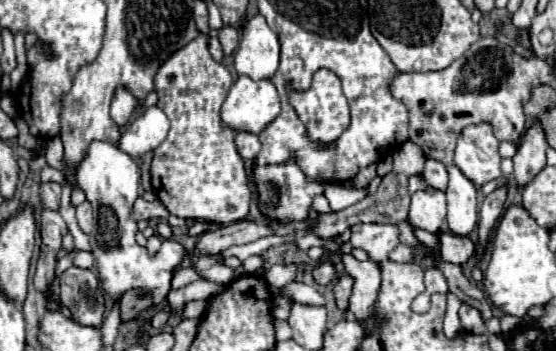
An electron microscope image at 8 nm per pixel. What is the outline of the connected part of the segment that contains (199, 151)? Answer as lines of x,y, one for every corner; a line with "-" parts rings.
199,33
199,37
195,37
183,49
175,51
157,69
155,75
155,93
159,97
157,105
169,117
171,129
169,129
169,137
159,145
159,149
155,149
155,157
151,161
149,173
151,173
151,185
155,195
171,215
177,215
181,219
213,223
213,225
229,225
247,215
251,189
249,189
249,177
243,159
237,153
237,147
233,143
235,131
231,127
225,127
219,117
221,105
233,85
233,79
223,63
213,61
207,49
207,41
209,37

